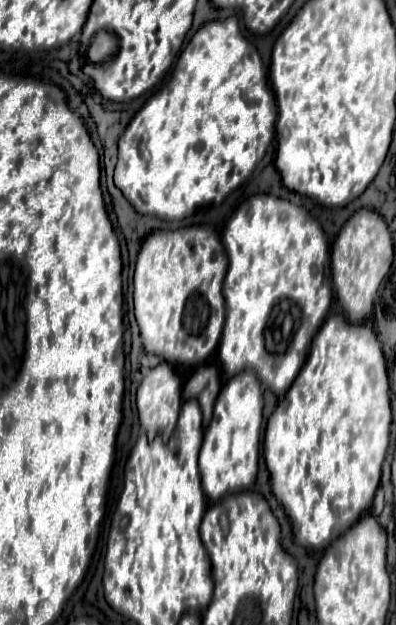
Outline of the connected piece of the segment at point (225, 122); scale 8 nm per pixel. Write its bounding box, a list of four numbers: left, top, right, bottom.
[114,20,276,220]

